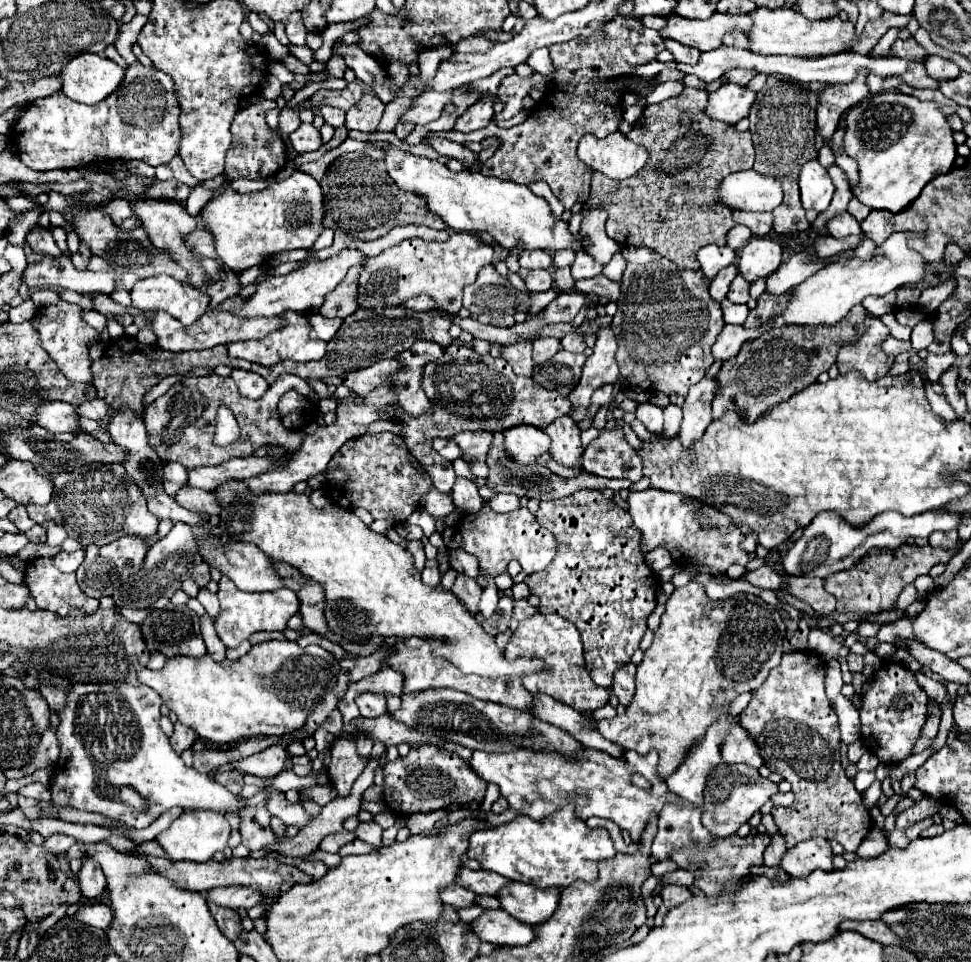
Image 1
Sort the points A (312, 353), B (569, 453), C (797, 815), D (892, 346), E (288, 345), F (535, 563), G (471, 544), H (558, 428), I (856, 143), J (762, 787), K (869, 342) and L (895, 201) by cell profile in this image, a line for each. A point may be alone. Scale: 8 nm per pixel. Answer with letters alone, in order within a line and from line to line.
A E
B H
C
D
F G
I L
J
K

